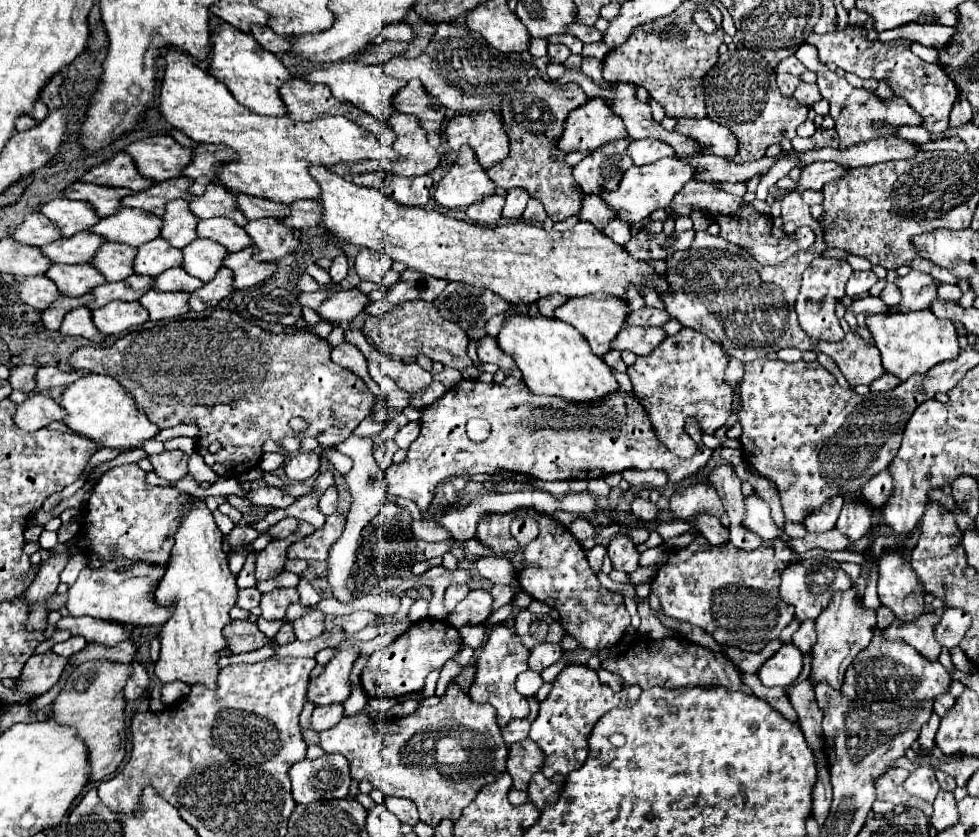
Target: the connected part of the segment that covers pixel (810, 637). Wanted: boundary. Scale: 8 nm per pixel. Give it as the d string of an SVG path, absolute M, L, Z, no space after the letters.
M806 620L806 622L802 622L802 626L800 626L800 628L796 630L796 634L792 636L792 644L794 644L798 650L802 650L802 654L808 654L808 652L810 652L810 646L814 646L814 634L816 634L814 622Z

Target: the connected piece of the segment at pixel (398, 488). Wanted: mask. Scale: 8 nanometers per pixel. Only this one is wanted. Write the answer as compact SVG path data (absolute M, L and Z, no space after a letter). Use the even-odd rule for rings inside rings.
M508 376L502 386L494 382L484 384L480 380L460 380L458 386L450 388L436 404L428 406L422 412L420 428L422 428L420 436L408 448L408 458L398 466L390 466L386 470L386 478L388 478L388 494L412 500L424 516L432 502L436 484L454 476L470 478L476 474L494 474L496 468L506 468L510 472L526 474L538 480L574 480L574 478L592 480L592 478L604 478L612 472L638 468L638 470L662 470L666 472L668 482L676 486L684 478L696 476L712 456L712 448L704 446L700 436L694 436L698 444L698 452L690 460L682 460L670 454L670 450L666 450L666 446L656 440L656 434L650 428L650 420L646 418L646 410L640 406L634 394L626 394L624 390L618 390L616 394L610 394L608 398L604 398L600 404L570 406L562 398L534 396L528 390L528 386L514 376ZM470 418L490 420L492 434L486 442L474 444L470 438L466 438L464 426Z

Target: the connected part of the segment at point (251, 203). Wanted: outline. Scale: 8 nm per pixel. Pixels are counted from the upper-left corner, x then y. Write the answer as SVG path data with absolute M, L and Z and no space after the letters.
M236 194L238 196L238 206L244 212L244 216L248 220L258 220L258 218L274 218L278 222L284 222L284 218L290 216L288 208L284 204L276 204L270 200L260 200L254 196L244 196L244 194Z

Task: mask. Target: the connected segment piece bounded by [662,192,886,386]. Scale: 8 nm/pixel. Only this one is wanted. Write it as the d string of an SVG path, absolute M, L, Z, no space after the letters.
M790 192L784 196L784 200L781 200L781 216L784 220L782 230L786 233L792 233L804 225L812 228L816 239L810 250L798 252L786 262L772 268L756 262L748 250L742 250L742 246L724 242L724 238L712 236L708 232L696 232L690 250L682 250L668 258L666 278L672 286L672 292L662 296L668 314L676 318L682 326L694 328L706 334L712 342L722 344L732 358L738 358L744 364L782 348L798 348L802 352L816 352L816 348L820 348L820 352L830 356L836 364L840 362L842 374L850 382L850 386L870 384L872 380L886 373L880 352L874 345L868 344L866 340L846 338L838 344L816 342L800 328L794 312L794 302L800 290L802 272L828 246L822 226L818 224L818 220L812 218L810 206L804 204L800 194Z

